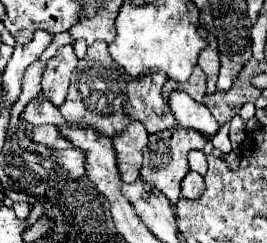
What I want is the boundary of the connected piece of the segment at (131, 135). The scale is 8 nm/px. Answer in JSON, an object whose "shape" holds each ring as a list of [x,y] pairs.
{"shape":[[[131,123],[121,135],[115,135],[113,147],[117,153],[117,163],[121,179],[125,183],[135,183],[141,169],[141,151],[147,147],[149,133],[141,123]]]}

